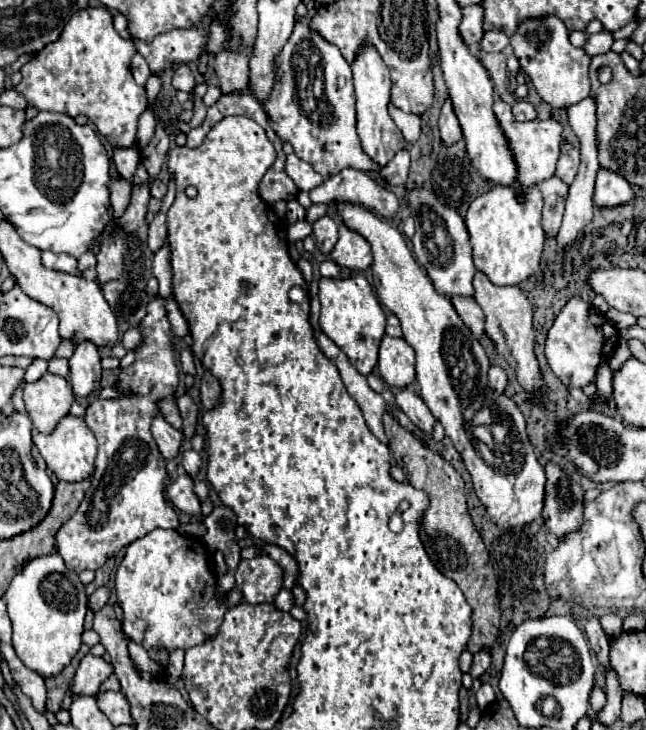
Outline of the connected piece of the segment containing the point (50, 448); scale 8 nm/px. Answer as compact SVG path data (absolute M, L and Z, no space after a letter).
M64 416L52 434L34 434L34 444L38 446L42 458L46 460L48 468L64 482L80 482L94 472L94 458L98 452L98 442L94 434L88 430L86 422L76 416Z

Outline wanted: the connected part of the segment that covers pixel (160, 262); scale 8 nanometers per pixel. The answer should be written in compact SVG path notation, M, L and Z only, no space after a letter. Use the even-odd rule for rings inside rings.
M164 244L156 254L154 254L154 264L152 272L160 282L160 296L168 298L172 294L172 272L170 272L170 248Z

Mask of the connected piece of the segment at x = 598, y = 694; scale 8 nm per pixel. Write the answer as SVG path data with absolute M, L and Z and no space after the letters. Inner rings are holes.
M594 684L592 692L590 692L590 710L592 710L592 714L600 712L600 710L604 708L604 704L606 704L604 688L602 688L602 686L598 686L598 684Z

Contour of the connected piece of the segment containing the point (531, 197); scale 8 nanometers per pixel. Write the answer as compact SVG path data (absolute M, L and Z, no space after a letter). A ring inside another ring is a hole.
M494 186L486 194L478 196L466 214L466 228L474 248L476 270L488 276L496 286L514 286L530 278L540 266L540 254L544 246L544 230L540 226L542 194L532 186L526 194L526 202L520 202L516 190L510 186Z

